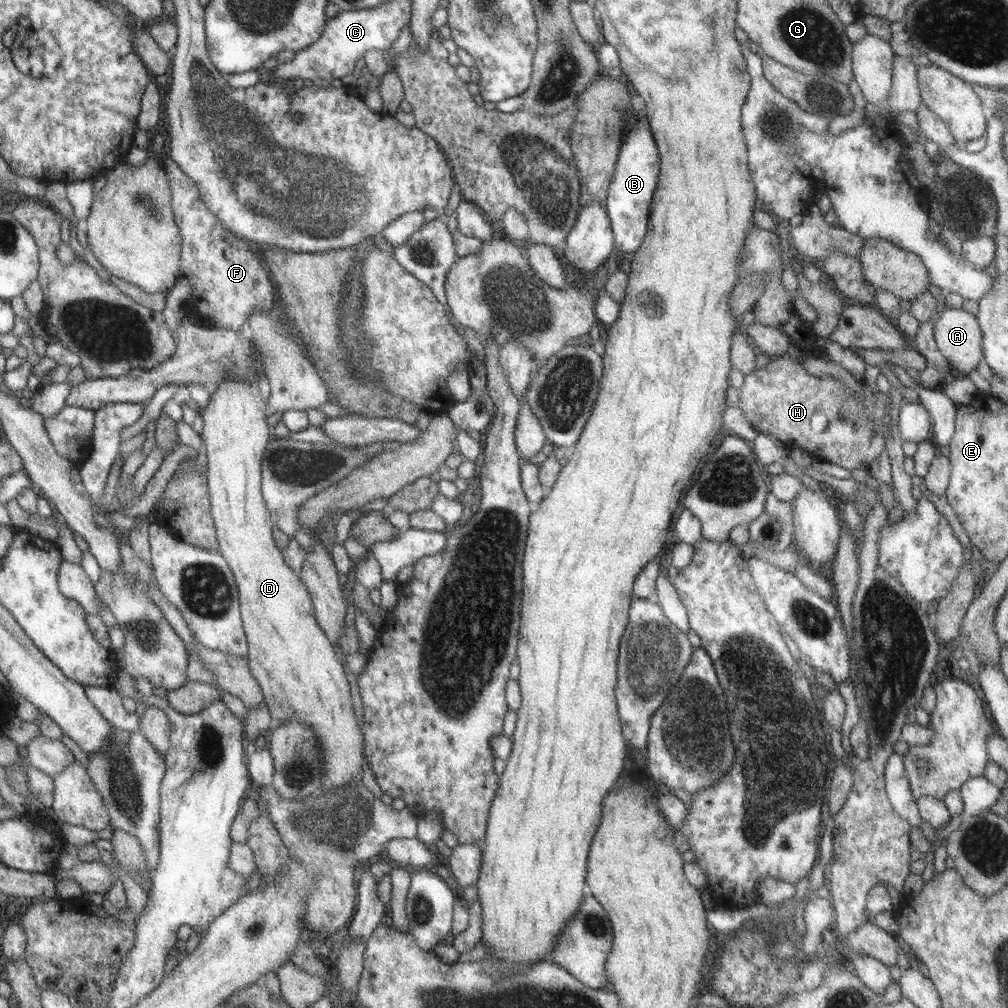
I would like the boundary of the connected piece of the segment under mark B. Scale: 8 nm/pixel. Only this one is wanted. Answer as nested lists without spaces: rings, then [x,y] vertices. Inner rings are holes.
[[[636,120],[625,134],[625,144],[617,160],[613,181],[609,184],[606,210],[612,220],[616,245],[622,252],[634,252],[640,248],[645,235],[649,233],[649,218],[653,197],[656,196],[660,170],[659,152],[652,128],[647,120]]]

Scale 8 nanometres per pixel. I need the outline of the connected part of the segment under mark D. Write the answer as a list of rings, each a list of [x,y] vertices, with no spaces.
[[[226,379],[213,390],[205,405],[204,414],[201,415],[201,438],[206,446],[208,460],[206,474],[209,497],[212,499],[213,521],[216,523],[215,530],[220,543],[218,552],[228,560],[229,567],[236,576],[241,618],[244,620],[244,630],[249,642],[249,653],[246,656],[249,660],[248,666],[261,686],[266,707],[272,715],[272,727],[278,727],[290,720],[301,720],[305,722],[305,726],[312,727],[313,734],[319,740],[321,754],[325,755],[323,789],[326,783],[329,788],[341,788],[354,781],[362,770],[362,732],[354,714],[350,682],[344,666],[340,664],[340,658],[332,648],[332,640],[317,623],[316,608],[308,588],[293,568],[290,568],[283,550],[277,546],[273,537],[276,523],[261,490],[261,469],[264,468],[262,454],[270,440],[270,430],[266,424],[267,402],[260,394],[256,400],[255,388],[256,384],[242,382],[240,379]]]

